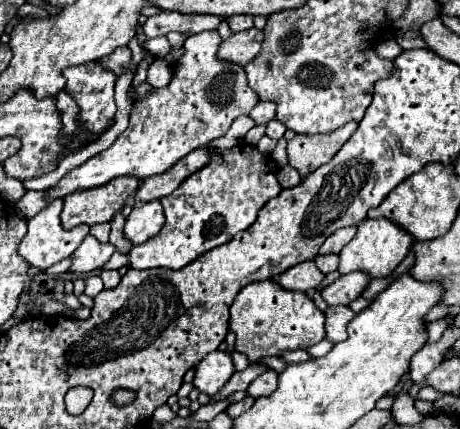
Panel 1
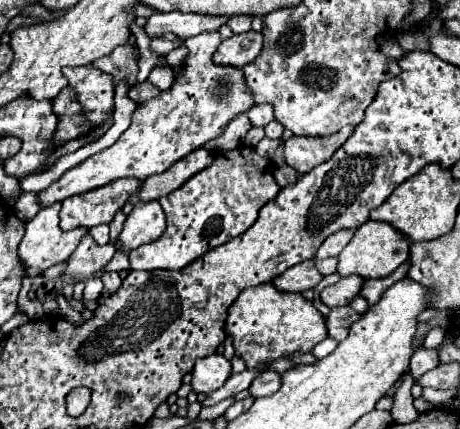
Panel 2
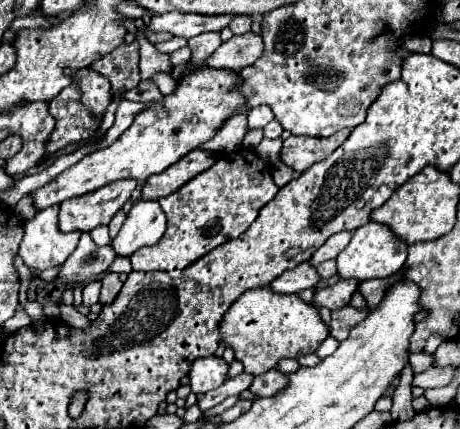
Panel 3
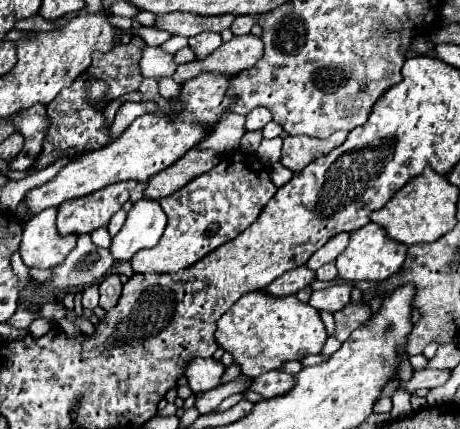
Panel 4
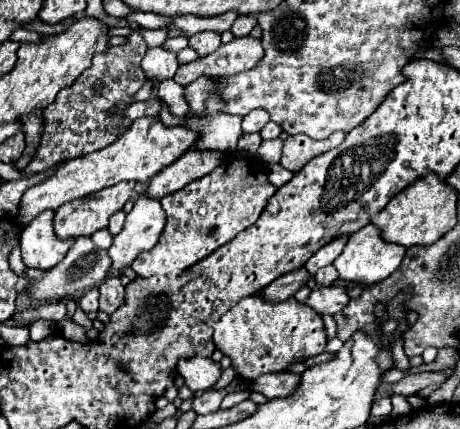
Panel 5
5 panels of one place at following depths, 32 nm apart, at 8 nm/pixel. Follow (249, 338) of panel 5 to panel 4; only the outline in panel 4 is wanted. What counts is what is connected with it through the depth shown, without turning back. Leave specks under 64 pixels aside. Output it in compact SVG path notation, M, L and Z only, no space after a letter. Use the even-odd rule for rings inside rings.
M254 290L244 294L220 320L218 320L218 330L216 330L216 338L218 344L232 352L234 362L238 362L242 366L242 374L248 378L256 378L268 370L278 370L282 366L284 360L300 360L302 356L308 354L318 354L320 348L324 346L328 334L324 328L324 322L320 320L320 314L316 308L312 308L310 304L300 302L296 296L284 296L284 298L276 298L272 294L268 294L266 290Z

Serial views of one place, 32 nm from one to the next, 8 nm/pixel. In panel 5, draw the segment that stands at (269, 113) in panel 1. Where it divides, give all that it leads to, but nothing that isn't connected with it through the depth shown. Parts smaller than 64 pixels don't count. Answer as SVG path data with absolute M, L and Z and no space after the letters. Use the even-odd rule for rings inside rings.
M252 110L250 114L244 116L244 122L242 122L242 130L244 132L260 132L264 128L264 124L270 122L270 114L266 110Z

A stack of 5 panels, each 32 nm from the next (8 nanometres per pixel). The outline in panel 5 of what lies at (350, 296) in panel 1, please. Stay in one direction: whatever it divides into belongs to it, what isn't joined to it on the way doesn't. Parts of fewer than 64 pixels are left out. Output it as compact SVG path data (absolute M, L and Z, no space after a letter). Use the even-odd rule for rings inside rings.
M332 284L320 290L314 290L306 304L318 314L336 314L350 302L348 288L344 284Z

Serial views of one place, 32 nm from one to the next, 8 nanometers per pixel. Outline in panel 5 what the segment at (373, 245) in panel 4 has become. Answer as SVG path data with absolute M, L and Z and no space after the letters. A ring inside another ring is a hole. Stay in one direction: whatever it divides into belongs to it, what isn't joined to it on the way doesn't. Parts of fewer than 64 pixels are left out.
M368 224L362 230L350 234L348 244L346 244L344 252L336 258L334 266L336 266L338 274L340 274L340 280L344 280L344 282L376 284L376 282L388 278L392 272L398 270L398 266L404 260L404 254L406 254L406 248L404 246L384 242L384 238L380 236L380 230L374 224Z

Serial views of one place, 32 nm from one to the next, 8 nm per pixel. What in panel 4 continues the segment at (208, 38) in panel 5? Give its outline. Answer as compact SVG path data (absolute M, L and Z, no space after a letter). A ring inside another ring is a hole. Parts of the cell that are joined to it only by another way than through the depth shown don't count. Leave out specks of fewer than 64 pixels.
M202 32L194 38L190 38L190 48L196 54L196 60L204 60L206 56L210 56L210 52L214 52L218 46L222 44L222 38L218 32Z

